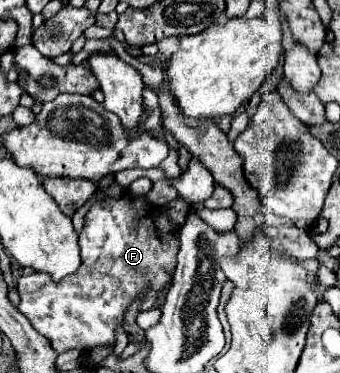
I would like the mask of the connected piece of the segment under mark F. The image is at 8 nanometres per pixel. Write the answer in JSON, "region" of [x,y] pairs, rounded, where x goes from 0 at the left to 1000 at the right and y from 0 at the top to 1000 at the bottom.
{"region":[[[294,509],[294,531],[282,547],[271,547],[247,579],[247,611],[241,611],[241,708],[224,735],[159,756],[147,735],[100,729],[88,740],[59,740],[47,777],[59,794],[53,831],[82,853],[94,879],[135,901],[153,922],[153,933],[176,944],[200,938],[235,938],[265,944],[271,933],[294,928],[335,928],[341,917],[341,874],[365,869],[371,826],[424,788],[412,831],[441,831],[465,815],[465,788],[488,767],[500,767],[518,681],[529,670],[529,601],[512,601],[482,579],[482,563],[471,568],[465,552],[441,547],[429,525],[388,525],[371,515],[359,531],[324,531],[306,509]]]}

